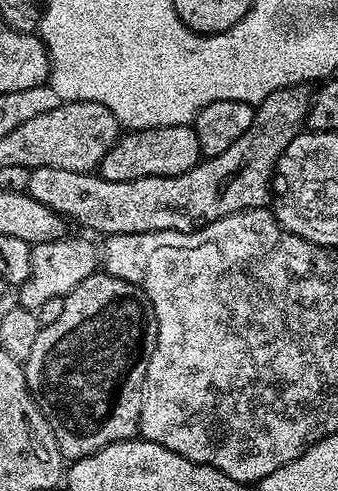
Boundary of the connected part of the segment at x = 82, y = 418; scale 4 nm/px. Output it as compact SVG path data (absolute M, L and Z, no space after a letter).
M97 273L86 277L82 285L78 285L70 294L64 296L59 304L60 312L56 315L53 323L45 322L40 328L38 338L34 340L34 349L30 352L30 357L23 360L24 376L32 400L39 405L41 413L46 417L54 437L58 441L58 449L65 460L75 461L86 459L103 447L109 447L112 443L120 443L123 439L137 438L140 430L140 410L142 409L142 385L146 377L146 365L150 348L156 342L156 314L142 289L135 287L130 281L122 281L118 277L107 273Z

